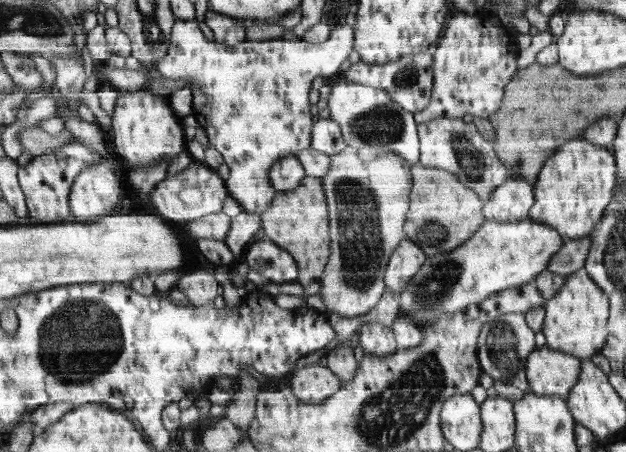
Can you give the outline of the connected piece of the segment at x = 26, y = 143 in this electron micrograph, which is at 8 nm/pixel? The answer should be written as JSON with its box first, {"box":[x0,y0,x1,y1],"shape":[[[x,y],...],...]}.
{"box":[21,126,75,157],"shape":[[[39,126],[23,128],[21,130],[21,145],[23,151],[26,151],[33,157],[39,155],[51,156],[55,151],[59,151],[63,145],[75,142],[75,134],[65,128],[59,136],[53,136],[43,131]]]}

